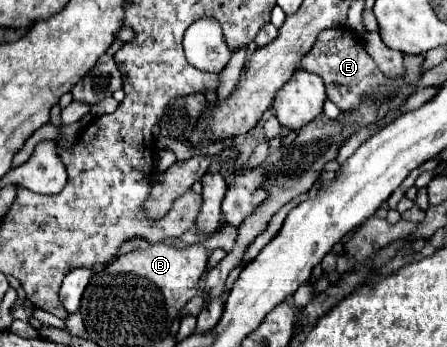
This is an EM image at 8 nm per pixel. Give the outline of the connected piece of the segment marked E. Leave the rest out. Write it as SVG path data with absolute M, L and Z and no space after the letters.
M347 27L325 29L319 33L313 49L303 57L301 67L323 79L327 99L333 101L341 111L353 111L361 105L363 97L385 83L385 75L379 71L375 61L365 51L365 45Z

